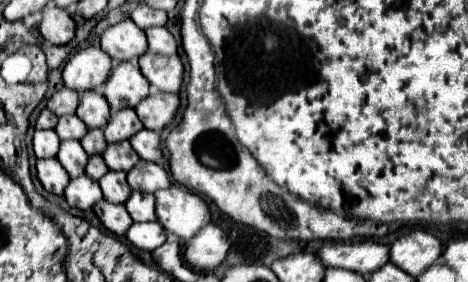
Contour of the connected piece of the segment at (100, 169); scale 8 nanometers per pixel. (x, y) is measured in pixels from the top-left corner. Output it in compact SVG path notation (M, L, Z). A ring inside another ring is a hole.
M91 156L91 158L89 158L89 162L87 162L87 176L89 176L91 180L99 180L101 176L105 176L107 170L109 170L109 168L107 168L105 160L101 160L101 156Z

